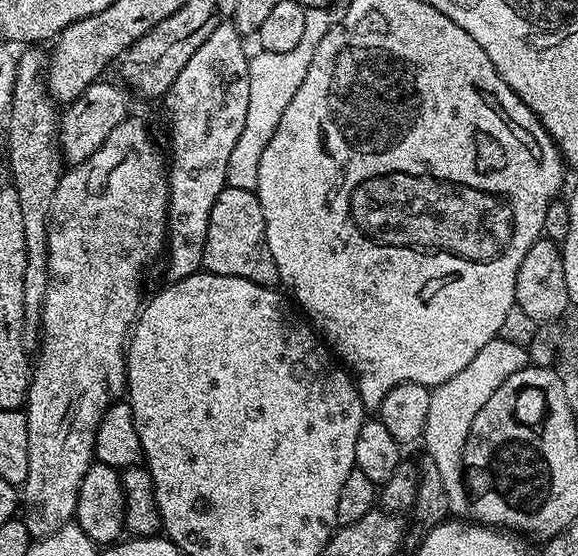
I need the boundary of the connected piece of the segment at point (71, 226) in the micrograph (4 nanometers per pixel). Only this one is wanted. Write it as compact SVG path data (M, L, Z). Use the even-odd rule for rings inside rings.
M136 117L125 119L115 129L111 129L111 133L107 137L107 141L103 141L103 145L99 145L99 149L95 149L95 153L91 153L91 157L87 157L87 161L82 163L74 163L62 174L59 185L55 189L55 197L53 204L49 210L49 284L47 285L47 295L43 297L43 313L41 314L41 333L39 336L39 350L35 355L35 366L31 371L31 382L29 384L29 398L23 408L25 416L27 417L27 481L23 485L23 518L30 536L34 540L46 539L51 533L55 533L63 525L74 522L77 513L77 498L79 497L79 485L83 481L83 477L87 473L87 469L93 462L95 456L93 454L93 446L95 445L95 433L99 421L103 417L103 413L113 403L118 402L122 398L123 392L126 390L127 384L125 381L125 356L127 354L127 340L133 330L133 325L137 321L138 314L143 306L143 298L141 299L141 278L145 275L145 266L156 257L157 254L162 254L163 248L167 243L167 228L169 226L169 176L167 174L167 159L159 148L153 144L153 139L149 136L149 131L145 128L145 123Z

